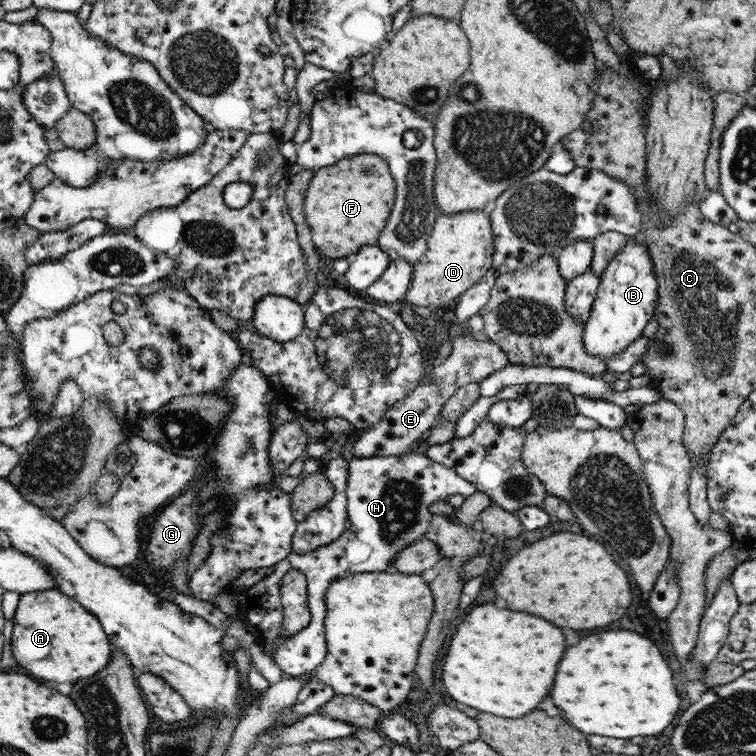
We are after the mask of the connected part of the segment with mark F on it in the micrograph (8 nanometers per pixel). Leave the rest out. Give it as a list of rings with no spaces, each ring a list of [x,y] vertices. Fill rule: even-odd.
[[[356,154],[342,158],[338,164],[330,168],[320,168],[309,183],[303,199],[304,219],[309,225],[313,243],[322,254],[333,259],[351,258],[365,244],[377,244],[381,231],[392,212],[396,194],[396,184],[390,175],[386,160],[372,154]]]

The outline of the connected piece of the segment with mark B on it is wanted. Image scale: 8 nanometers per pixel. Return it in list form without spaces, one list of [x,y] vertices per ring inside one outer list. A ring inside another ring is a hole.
[[[628,237],[626,245],[616,253],[602,273],[590,316],[584,324],[582,341],[585,350],[605,362],[642,336],[642,331],[655,316],[658,281],[648,247],[638,237]]]

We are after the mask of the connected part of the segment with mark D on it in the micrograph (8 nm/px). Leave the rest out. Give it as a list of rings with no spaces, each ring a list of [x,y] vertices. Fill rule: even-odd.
[[[484,208],[437,216],[427,239],[426,253],[413,264],[414,272],[405,301],[417,307],[446,308],[484,276],[491,267],[494,254],[489,212],[490,208]]]

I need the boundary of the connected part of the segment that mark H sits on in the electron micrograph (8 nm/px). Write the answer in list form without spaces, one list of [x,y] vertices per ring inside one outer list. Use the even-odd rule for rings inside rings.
[[[414,451],[401,455],[373,456],[348,459],[346,480],[348,523],[344,532],[330,544],[306,554],[291,554],[274,566],[274,572],[245,589],[250,605],[244,614],[251,617],[252,633],[259,642],[277,640],[271,644],[272,659],[280,667],[283,676],[300,677],[317,671],[328,653],[324,618],[326,618],[326,590],[330,583],[344,576],[364,572],[392,571],[392,562],[410,544],[424,539],[430,528],[432,514],[430,504],[450,495],[468,497],[477,488],[454,469],[430,460],[424,453]],[[298,570],[306,575],[306,602],[310,622],[295,636],[284,639],[280,635],[284,623],[284,606],[281,602],[281,586],[286,574]]]

